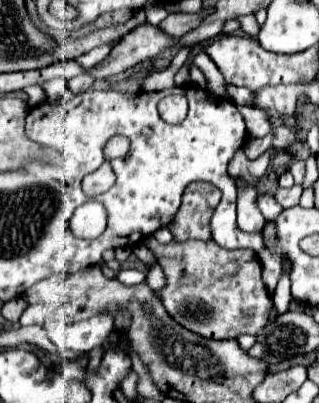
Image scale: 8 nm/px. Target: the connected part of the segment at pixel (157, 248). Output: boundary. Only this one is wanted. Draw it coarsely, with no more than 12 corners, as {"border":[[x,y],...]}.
{"border":[[144,240],[170,316],[204,338],[256,336],[272,307],[252,250]]}

